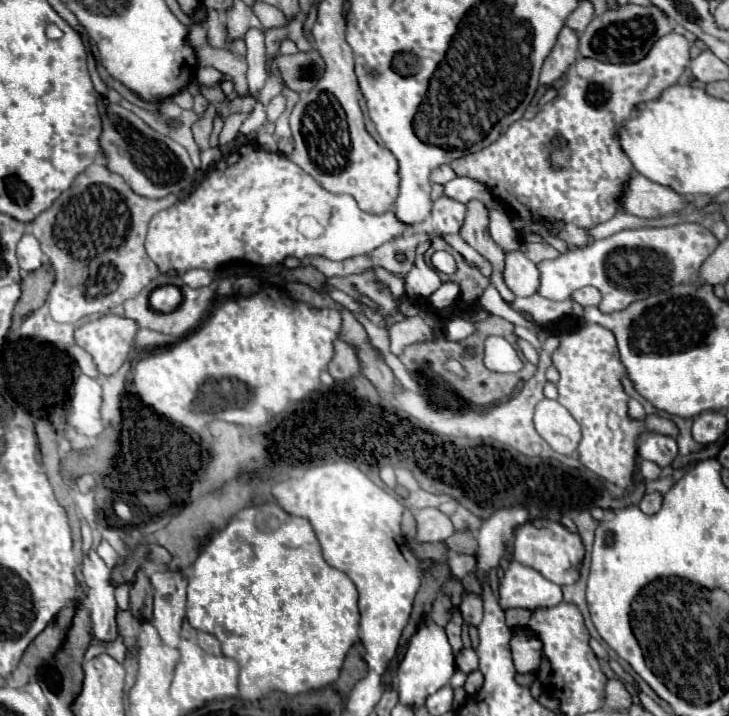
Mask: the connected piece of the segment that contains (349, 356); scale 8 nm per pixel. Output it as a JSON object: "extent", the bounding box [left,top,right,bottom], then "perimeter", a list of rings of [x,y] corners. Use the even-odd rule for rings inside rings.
{"extent":[328,340,362,382],"perimeter":[[[342,340],[334,342],[334,358],[328,364],[328,372],[338,382],[344,382],[362,372],[356,352],[346,342]]]}

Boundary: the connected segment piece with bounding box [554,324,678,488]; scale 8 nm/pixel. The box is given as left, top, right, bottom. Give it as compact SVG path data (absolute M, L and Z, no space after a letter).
M584 324L578 332L562 336L562 342L554 352L554 366L560 372L560 382L556 384L560 392L558 402L568 408L582 428L578 446L580 462L596 476L622 488L632 488L636 438L646 430L678 436L678 428L672 420L662 416L646 416L644 422L636 422L628 416L630 398L620 382L620 378L626 376L626 370L618 360L616 338L610 330L598 324Z

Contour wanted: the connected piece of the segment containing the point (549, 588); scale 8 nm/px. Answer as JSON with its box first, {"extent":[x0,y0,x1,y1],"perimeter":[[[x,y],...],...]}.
{"extent":[498,560,562,610],"perimeter":[[[510,560],[504,576],[498,584],[498,602],[502,610],[508,608],[542,608],[562,602],[562,590],[558,584],[546,580],[538,570]]]}

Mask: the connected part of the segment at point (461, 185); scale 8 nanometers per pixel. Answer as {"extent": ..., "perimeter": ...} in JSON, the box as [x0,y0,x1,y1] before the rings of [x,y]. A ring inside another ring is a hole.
{"extent":[444,178,492,202],"perimeter":[[[454,178],[452,182],[444,184],[444,196],[456,200],[456,202],[470,202],[470,200],[480,200],[480,202],[488,202],[492,200],[488,188],[476,180],[470,178]]]}

